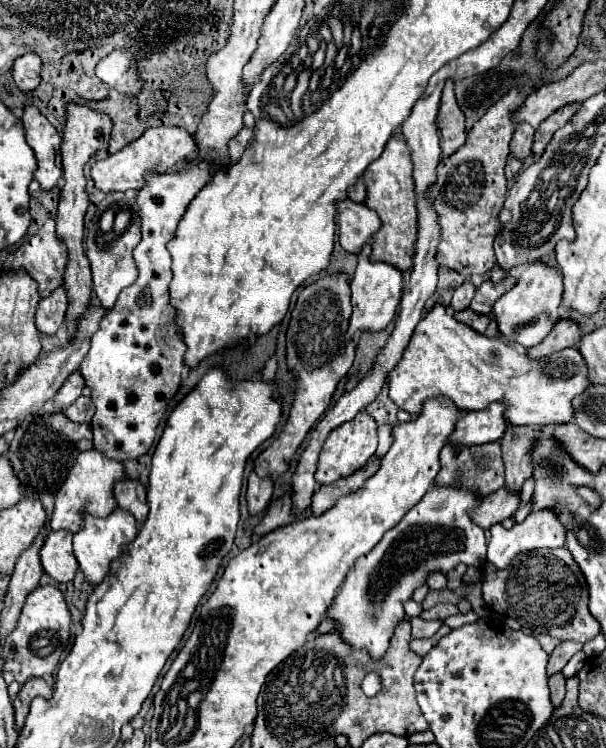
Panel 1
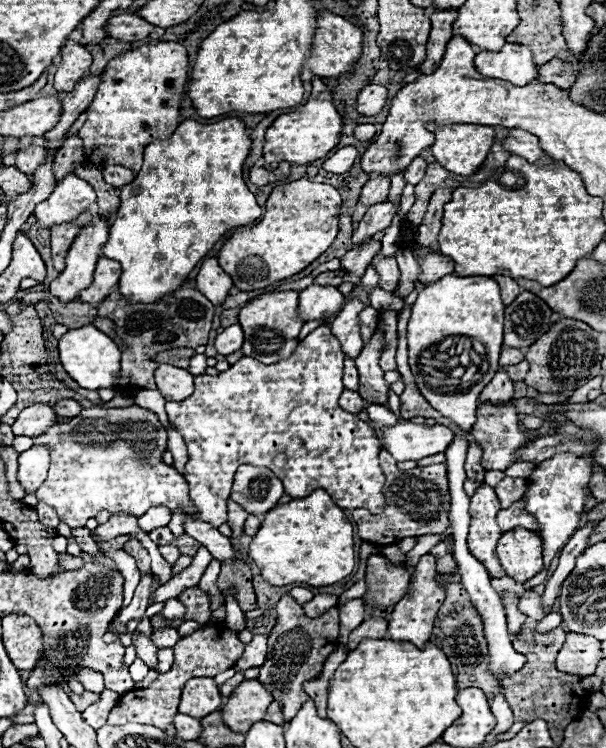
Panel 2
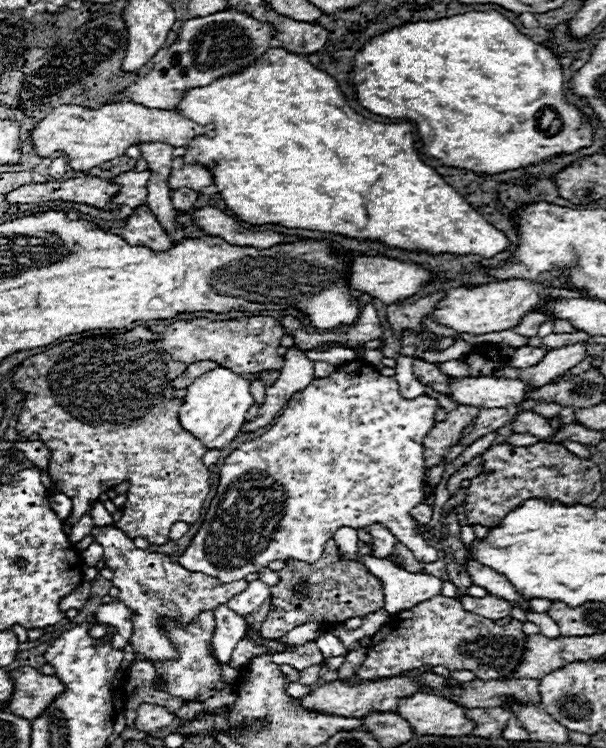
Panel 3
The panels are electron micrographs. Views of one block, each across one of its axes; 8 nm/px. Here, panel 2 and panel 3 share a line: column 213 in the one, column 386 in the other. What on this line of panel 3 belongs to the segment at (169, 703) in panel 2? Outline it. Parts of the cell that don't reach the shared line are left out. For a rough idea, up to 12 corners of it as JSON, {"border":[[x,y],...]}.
{"border":[[436,596],[390,616],[360,680],[416,668],[512,674],[522,622]]}

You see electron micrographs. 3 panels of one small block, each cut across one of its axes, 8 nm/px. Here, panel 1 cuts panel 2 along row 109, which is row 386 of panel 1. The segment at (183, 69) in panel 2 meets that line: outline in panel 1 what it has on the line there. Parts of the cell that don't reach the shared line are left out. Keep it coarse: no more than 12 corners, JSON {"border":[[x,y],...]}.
{"border":[[194,152],[148,170],[140,274],[106,310],[80,372],[94,448],[150,450],[186,344],[166,244],[216,172]]}

